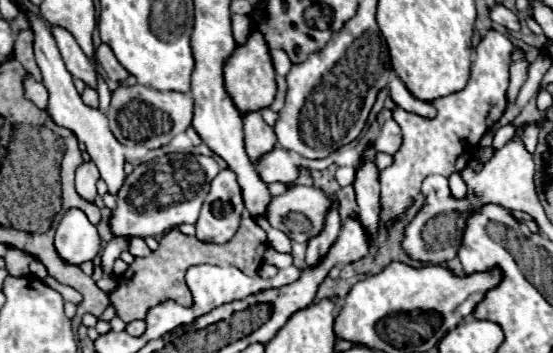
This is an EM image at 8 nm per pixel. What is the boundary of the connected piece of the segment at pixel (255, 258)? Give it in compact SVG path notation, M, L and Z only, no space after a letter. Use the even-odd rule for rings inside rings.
M245 212L241 220L241 228L237 234L225 244L207 244L197 240L195 236L185 236L177 228L167 232L161 238L159 248L153 252L153 258L141 258L129 264L125 274L119 278L117 290L111 294L111 304L117 308L117 316L123 322L133 322L139 316L145 316L149 308L173 300L181 306L191 306L193 298L185 284L185 272L195 264L217 264L217 266L235 266L247 276L255 276L259 266L263 264L263 252L267 250L267 234L251 220Z

